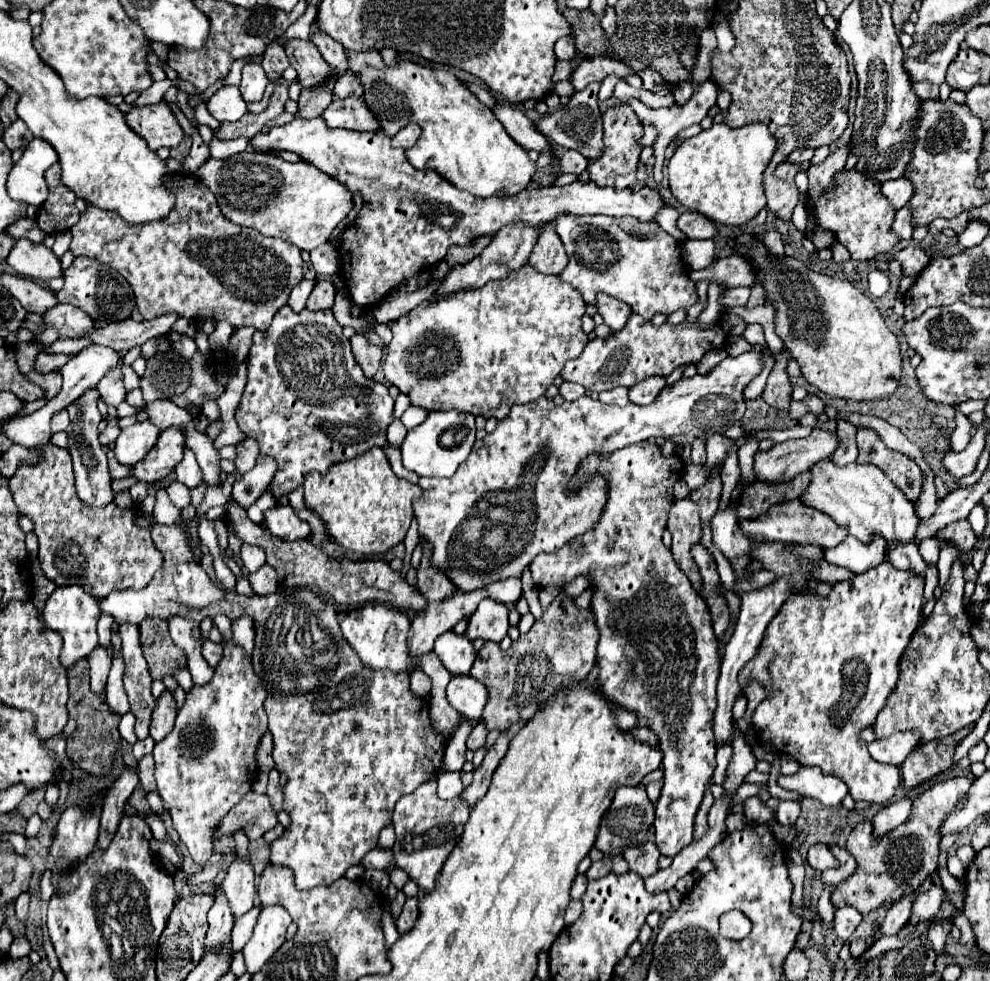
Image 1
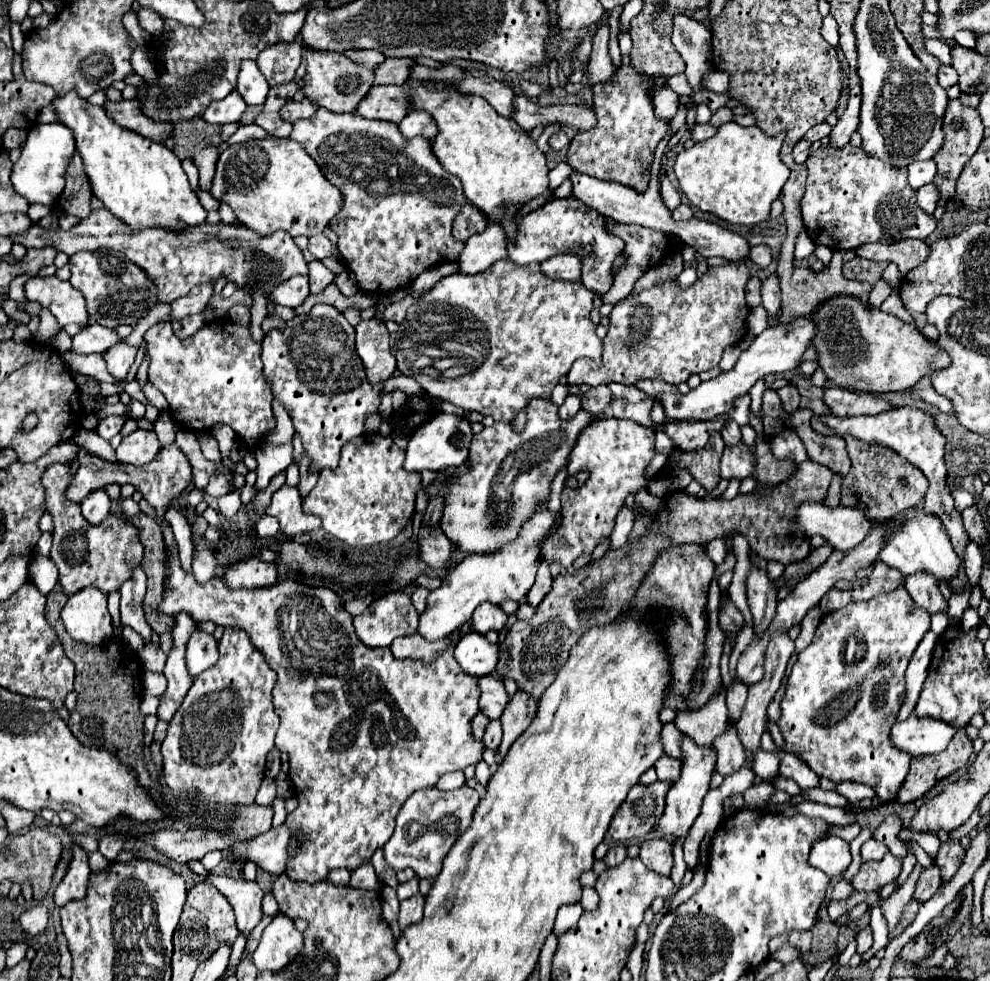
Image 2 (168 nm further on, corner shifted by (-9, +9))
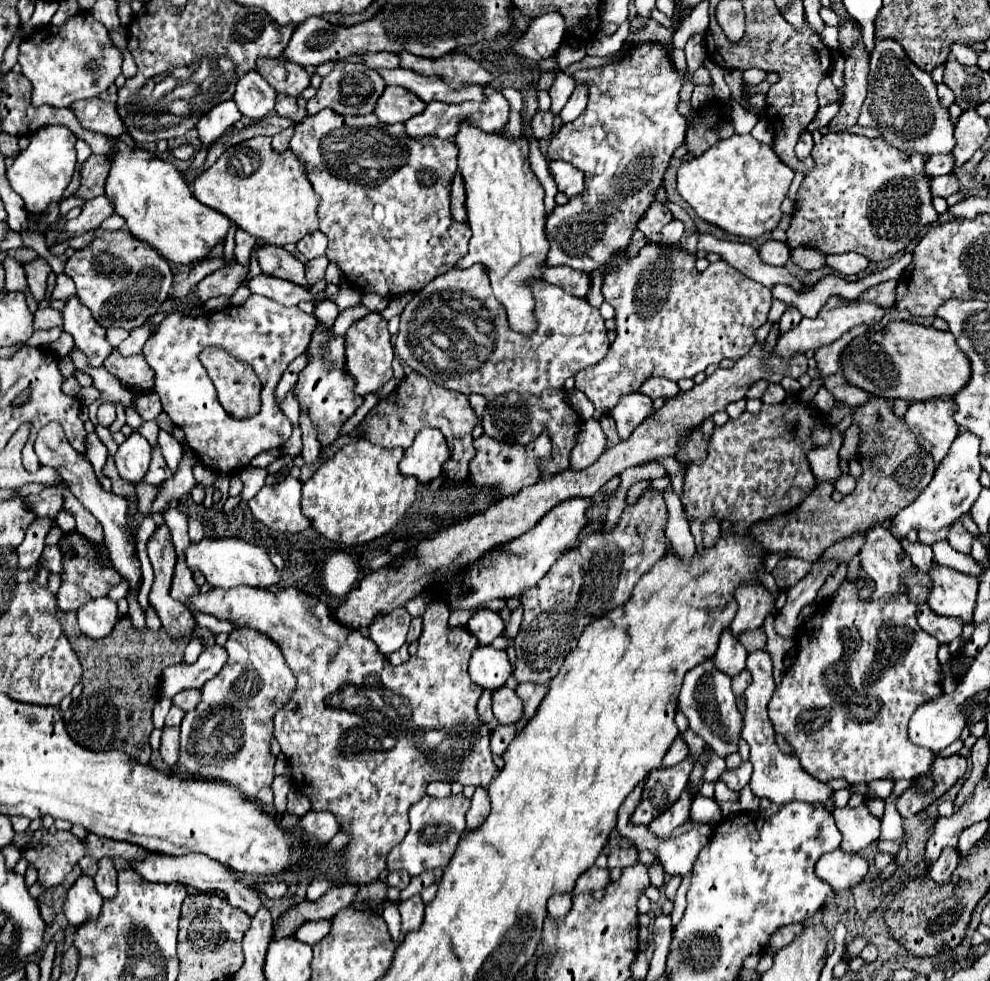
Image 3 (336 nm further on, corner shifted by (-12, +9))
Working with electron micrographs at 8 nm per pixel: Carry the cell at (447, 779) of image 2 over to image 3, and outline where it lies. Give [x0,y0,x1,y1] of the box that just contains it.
[427,781,451,797]

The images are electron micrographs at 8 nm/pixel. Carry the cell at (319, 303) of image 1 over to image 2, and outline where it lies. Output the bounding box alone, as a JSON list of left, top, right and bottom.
[308,261,334,293]

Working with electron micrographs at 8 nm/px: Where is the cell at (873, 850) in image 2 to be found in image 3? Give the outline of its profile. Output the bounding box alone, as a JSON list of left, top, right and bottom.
[879,835,907,857]

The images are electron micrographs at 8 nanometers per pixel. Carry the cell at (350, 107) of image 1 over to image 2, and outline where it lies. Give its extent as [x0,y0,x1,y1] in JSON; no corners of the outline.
[354,85,408,123]

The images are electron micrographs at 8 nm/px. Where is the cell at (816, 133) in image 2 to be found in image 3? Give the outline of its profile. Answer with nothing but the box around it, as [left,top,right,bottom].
[807,101,839,131]

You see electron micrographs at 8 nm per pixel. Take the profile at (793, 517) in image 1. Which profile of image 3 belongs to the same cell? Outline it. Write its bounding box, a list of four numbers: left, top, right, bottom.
[859,527,913,599]

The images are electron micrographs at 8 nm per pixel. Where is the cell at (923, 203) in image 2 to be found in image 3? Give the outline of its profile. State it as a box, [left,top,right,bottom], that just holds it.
[931,173,959,197]

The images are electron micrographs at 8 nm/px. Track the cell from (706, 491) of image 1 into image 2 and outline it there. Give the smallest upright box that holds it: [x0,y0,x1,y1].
[670,433,724,489]

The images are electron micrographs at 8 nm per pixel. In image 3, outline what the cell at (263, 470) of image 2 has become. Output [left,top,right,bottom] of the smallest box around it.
[281,425,301,457]

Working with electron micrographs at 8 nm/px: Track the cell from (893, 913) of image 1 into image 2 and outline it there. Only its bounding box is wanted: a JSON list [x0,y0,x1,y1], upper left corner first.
[914,865,942,903]

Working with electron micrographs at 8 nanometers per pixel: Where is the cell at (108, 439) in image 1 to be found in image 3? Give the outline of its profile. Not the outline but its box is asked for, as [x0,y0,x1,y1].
[97,403,115,427]

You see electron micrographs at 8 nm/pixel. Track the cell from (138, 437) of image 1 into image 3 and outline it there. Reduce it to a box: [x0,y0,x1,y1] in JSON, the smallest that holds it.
[115,433,151,485]

